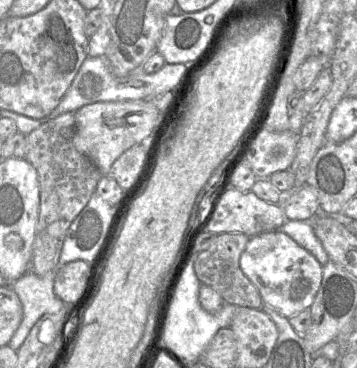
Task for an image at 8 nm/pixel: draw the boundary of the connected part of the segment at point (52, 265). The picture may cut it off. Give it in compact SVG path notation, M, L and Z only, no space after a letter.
M67 112L27 135L26 159L37 170L40 184L40 211L31 260L31 270L39 276L58 269L67 231L103 176L97 166L76 149L75 133L75 112Z

